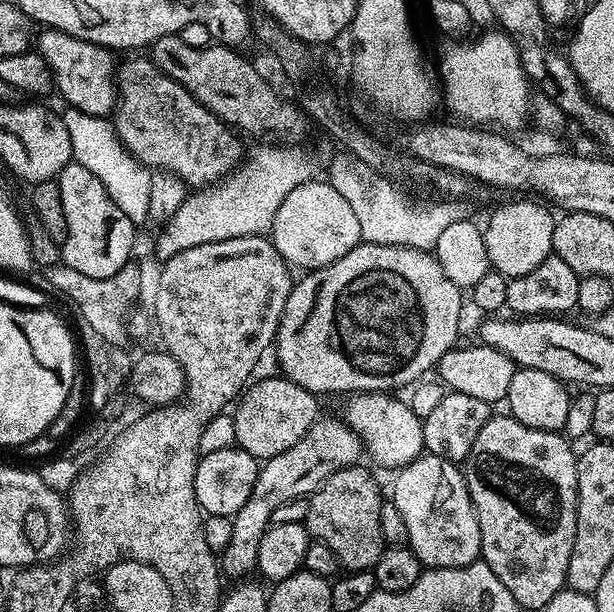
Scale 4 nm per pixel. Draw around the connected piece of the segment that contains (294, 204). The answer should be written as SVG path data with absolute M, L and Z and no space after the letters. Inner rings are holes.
M312 180L293 188L274 216L269 237L288 265L299 266L301 270L319 269L335 263L362 243L354 211L327 180Z

